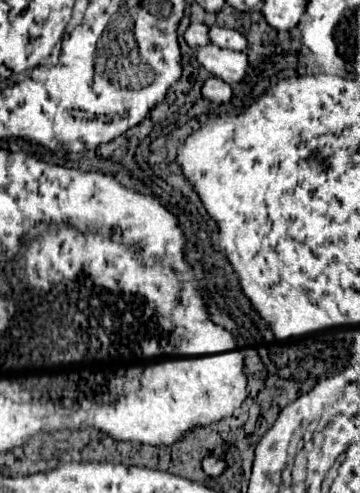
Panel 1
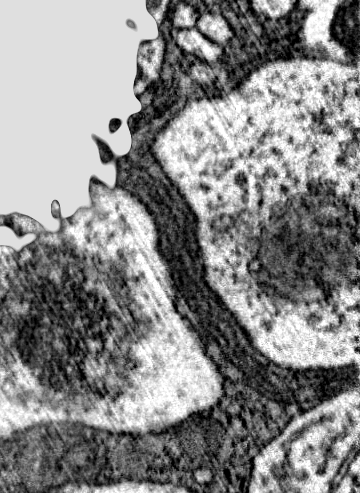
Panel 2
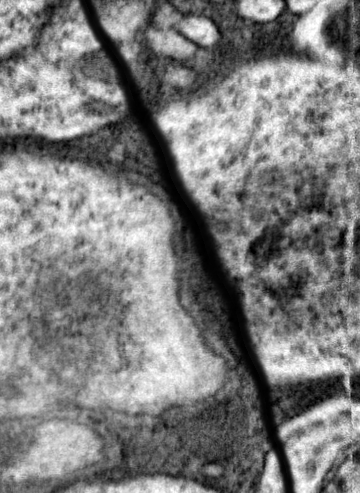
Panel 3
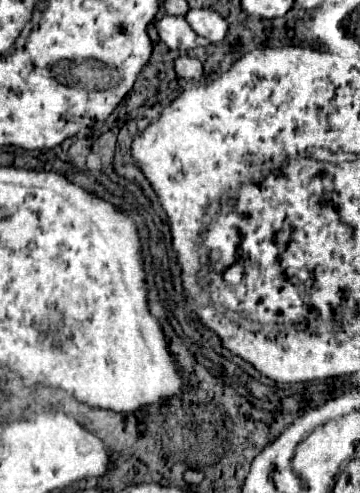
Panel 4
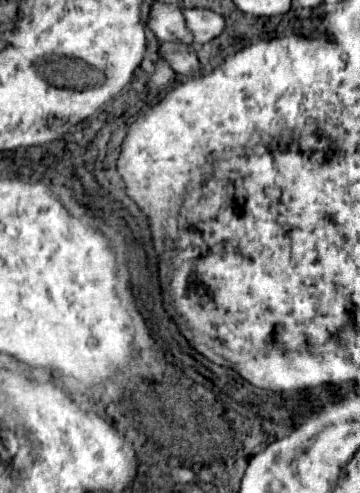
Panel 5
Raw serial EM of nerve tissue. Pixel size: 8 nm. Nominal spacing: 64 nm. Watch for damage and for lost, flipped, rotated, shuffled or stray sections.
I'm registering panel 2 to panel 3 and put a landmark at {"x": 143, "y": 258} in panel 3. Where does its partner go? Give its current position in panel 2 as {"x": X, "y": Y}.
{"x": 125, "y": 266}

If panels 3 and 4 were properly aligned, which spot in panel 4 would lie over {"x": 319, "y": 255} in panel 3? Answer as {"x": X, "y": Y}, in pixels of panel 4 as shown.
{"x": 333, "y": 249}

